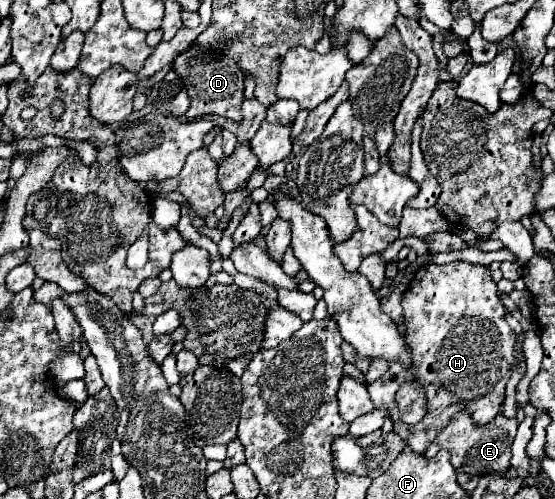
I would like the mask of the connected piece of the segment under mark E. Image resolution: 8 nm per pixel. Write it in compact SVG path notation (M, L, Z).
M458 411L448 427L432 441L432 445L426 449L426 457L434 457L440 449L450 451L452 465L456 471L464 471L470 475L494 475L504 473L510 467L510 447L516 437L516 419L508 419L506 415L496 415L494 421L486 425L476 425L466 411Z

